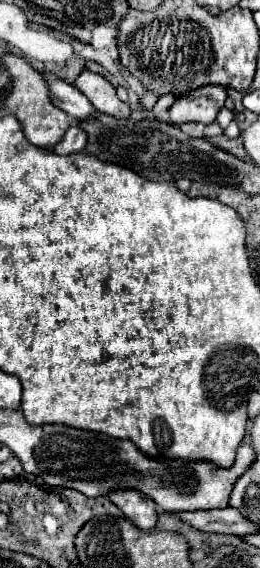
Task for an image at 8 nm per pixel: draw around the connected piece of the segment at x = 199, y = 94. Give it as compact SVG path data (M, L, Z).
M201 86L191 90L187 96L175 100L169 108L171 122L203 122L211 124L219 110L225 106L227 88L225 86Z

